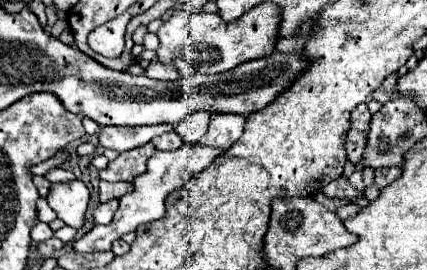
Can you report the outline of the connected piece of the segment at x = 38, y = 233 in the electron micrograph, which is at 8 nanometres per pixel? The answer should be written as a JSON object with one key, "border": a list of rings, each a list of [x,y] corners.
{"border":[[[41,221],[31,229],[31,239],[33,239],[35,243],[41,243],[41,241],[45,241],[45,239],[49,239],[49,237],[53,237],[53,231],[51,231],[49,225],[45,225],[45,223],[41,223]]]}

